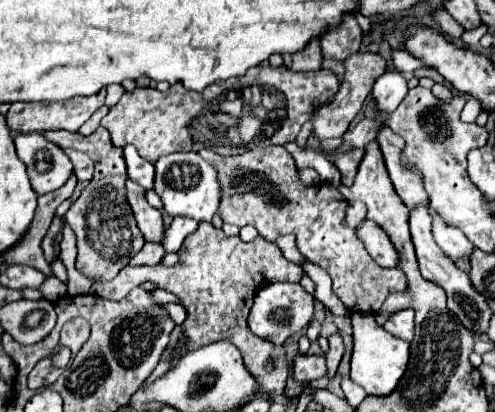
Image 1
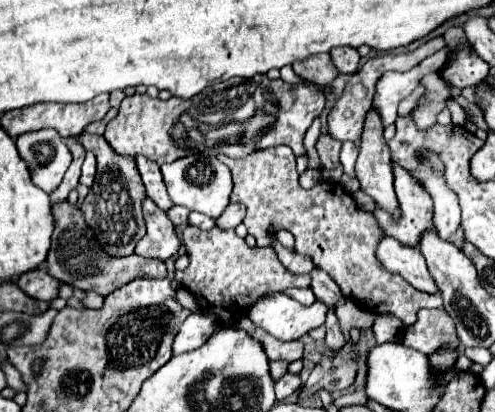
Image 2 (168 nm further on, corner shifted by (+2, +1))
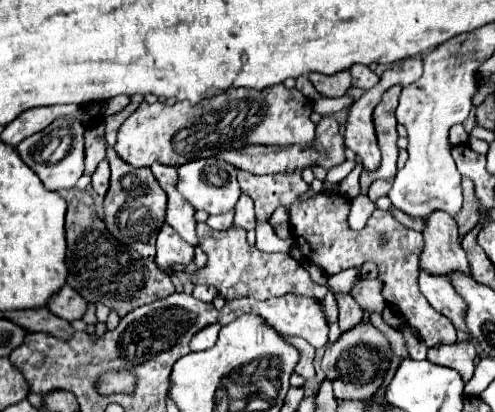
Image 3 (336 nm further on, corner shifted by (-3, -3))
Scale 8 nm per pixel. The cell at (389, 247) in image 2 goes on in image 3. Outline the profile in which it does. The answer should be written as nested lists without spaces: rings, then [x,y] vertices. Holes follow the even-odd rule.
[[[422,270],[420,272],[420,290],[428,298],[432,308],[436,312],[444,314],[456,326],[456,330],[470,334],[470,330],[464,322],[464,314],[468,310],[468,304],[456,294],[452,280],[448,276],[432,276]]]

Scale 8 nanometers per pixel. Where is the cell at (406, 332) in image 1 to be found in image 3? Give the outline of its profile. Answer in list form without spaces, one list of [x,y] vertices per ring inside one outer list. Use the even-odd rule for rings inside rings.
[[[456,342],[454,346],[438,346],[436,350],[428,350],[428,360],[440,366],[456,368],[464,382],[468,382],[474,374],[474,358],[476,350],[472,342]]]

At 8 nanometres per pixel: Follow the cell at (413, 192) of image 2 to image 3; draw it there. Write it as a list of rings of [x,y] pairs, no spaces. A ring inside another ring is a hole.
[[[436,212],[426,218],[424,254],[420,256],[420,266],[428,274],[450,276],[454,272],[470,274],[466,252],[460,244],[460,234],[454,218],[446,212]]]

